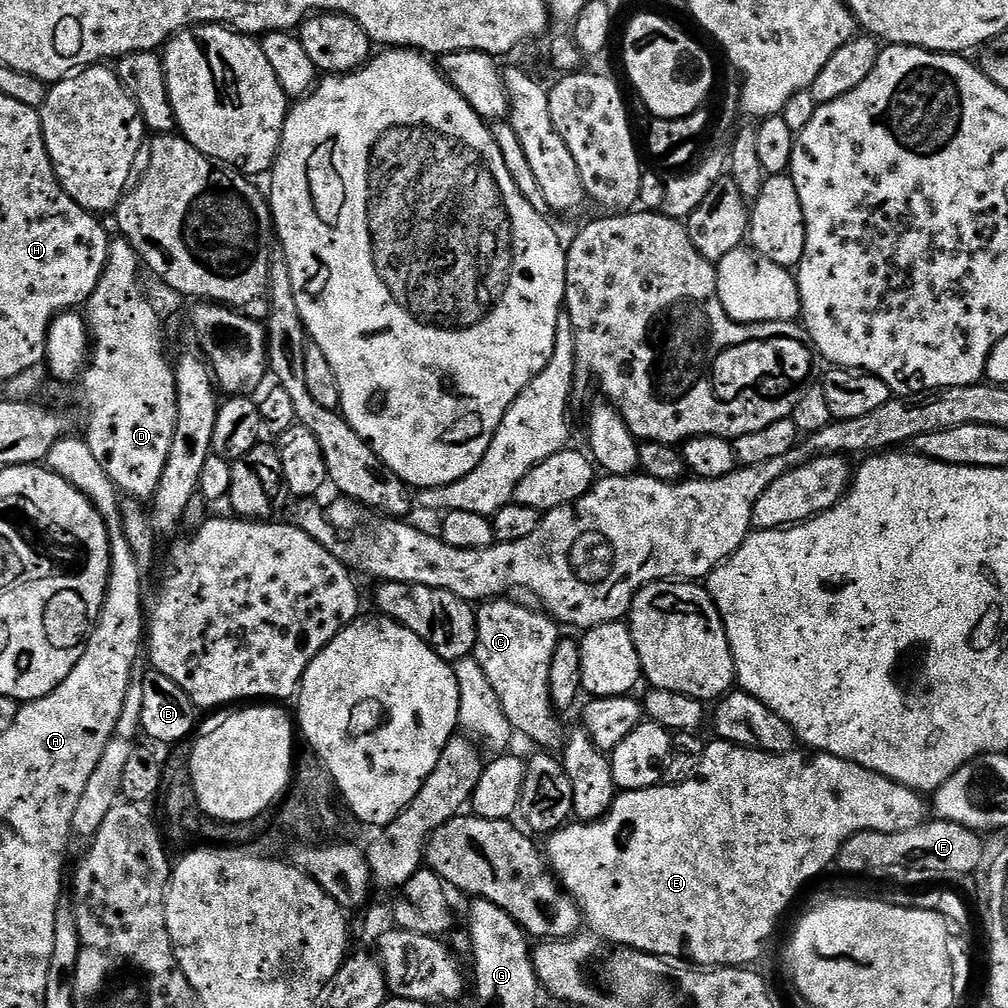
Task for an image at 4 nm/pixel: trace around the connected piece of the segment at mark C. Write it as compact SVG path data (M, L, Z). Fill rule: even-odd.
M497 598L479 605L476 612L476 650L474 659L480 663L486 678L490 678L490 686L494 686L494 694L498 694L498 702L512 723L513 729L520 732L528 740L533 740L540 750L560 750L564 747L566 727L559 720L558 709L550 698L550 662L554 658L554 650L562 639L562 628L547 612L527 608L524 604L515 604L512 598Z

